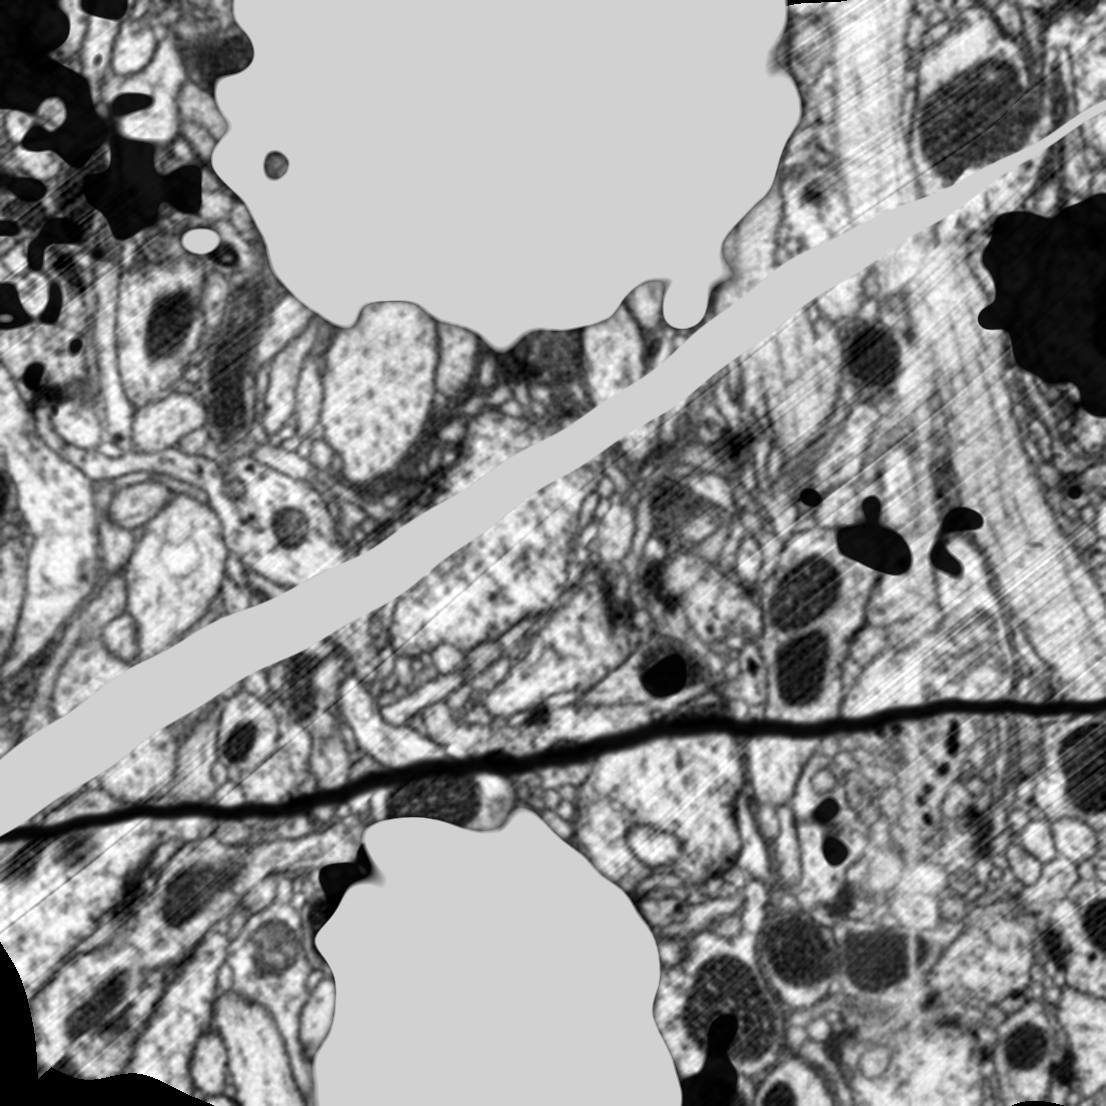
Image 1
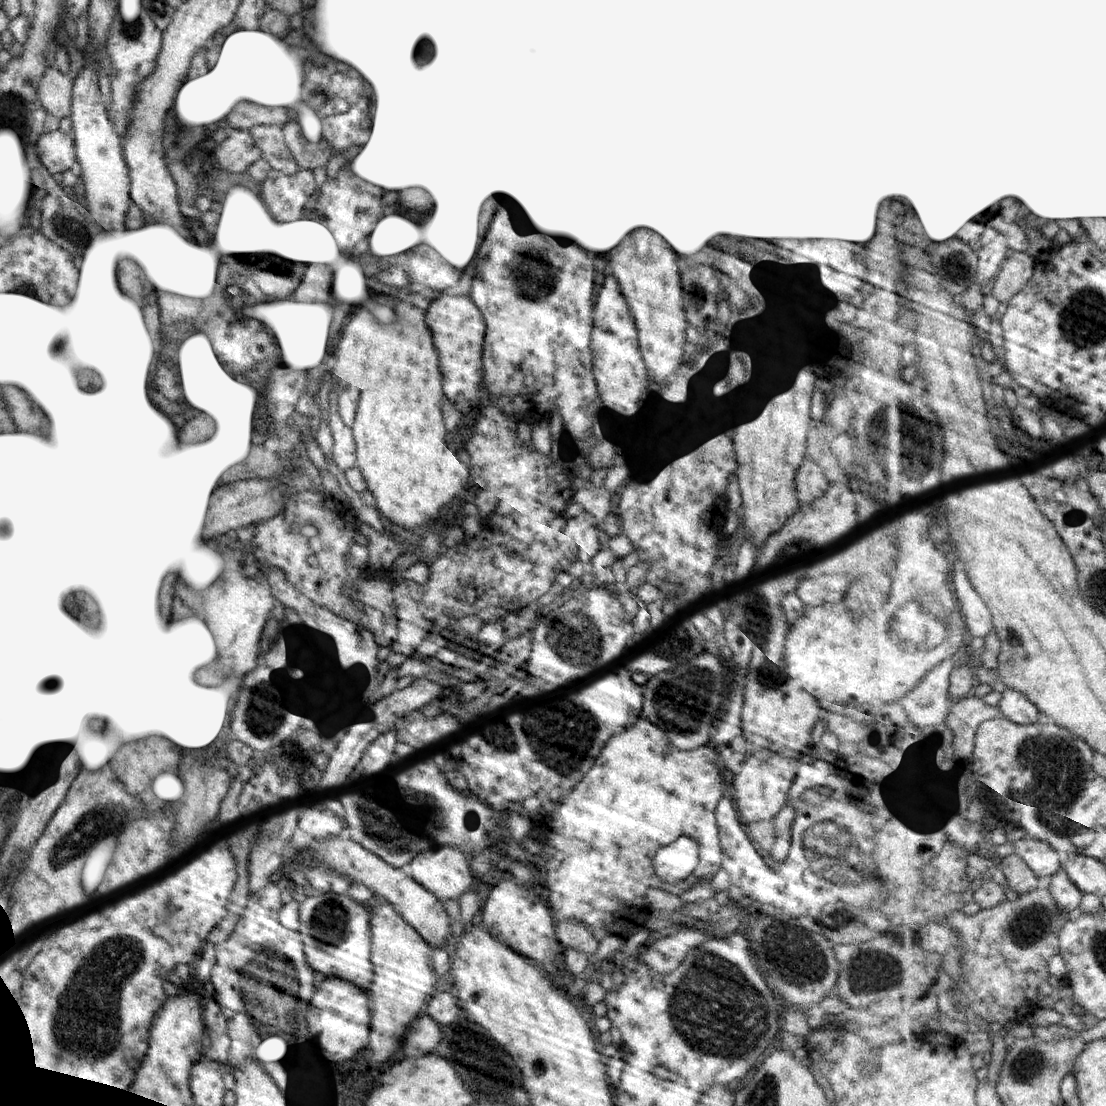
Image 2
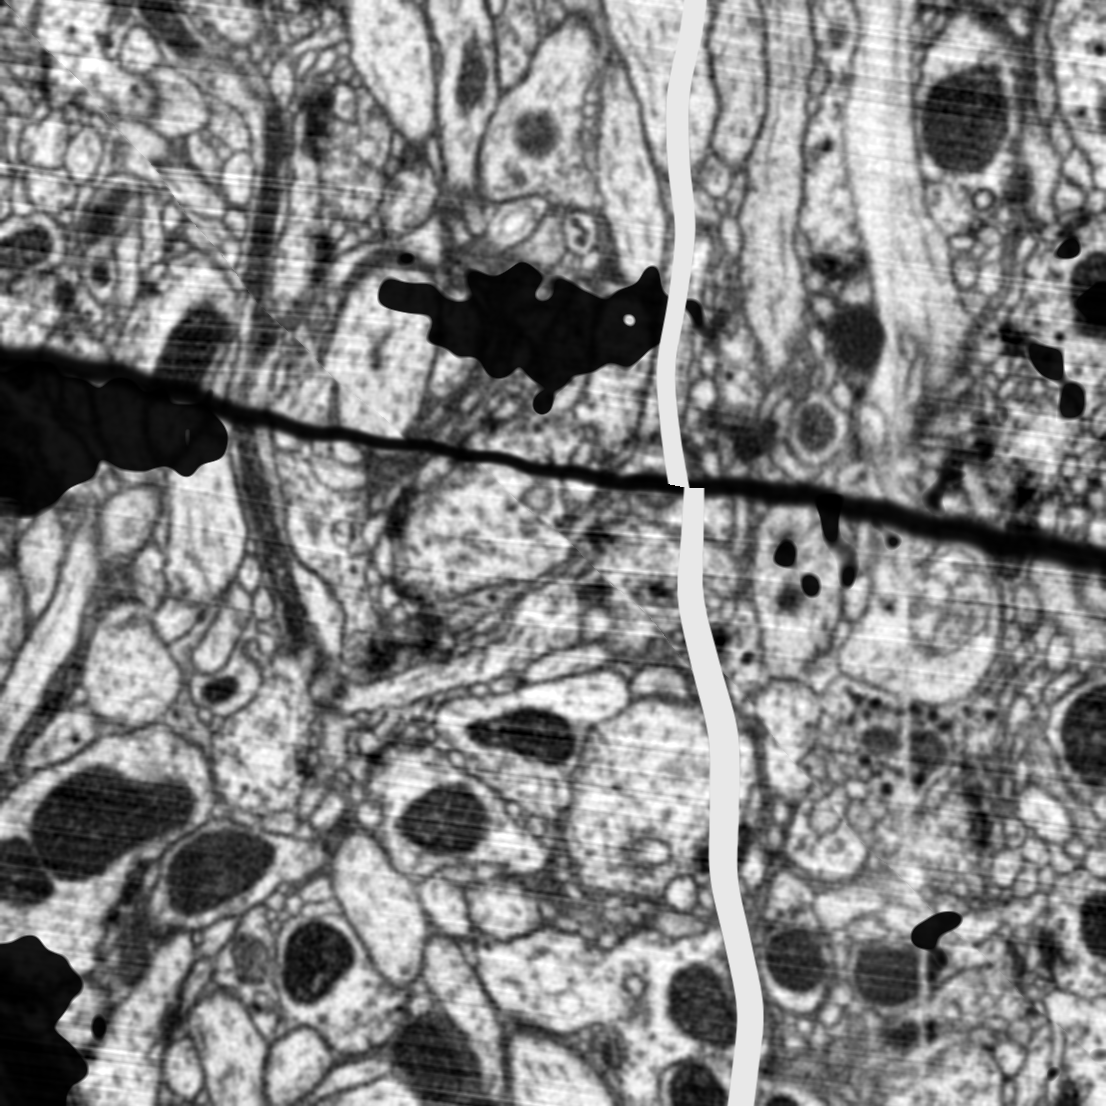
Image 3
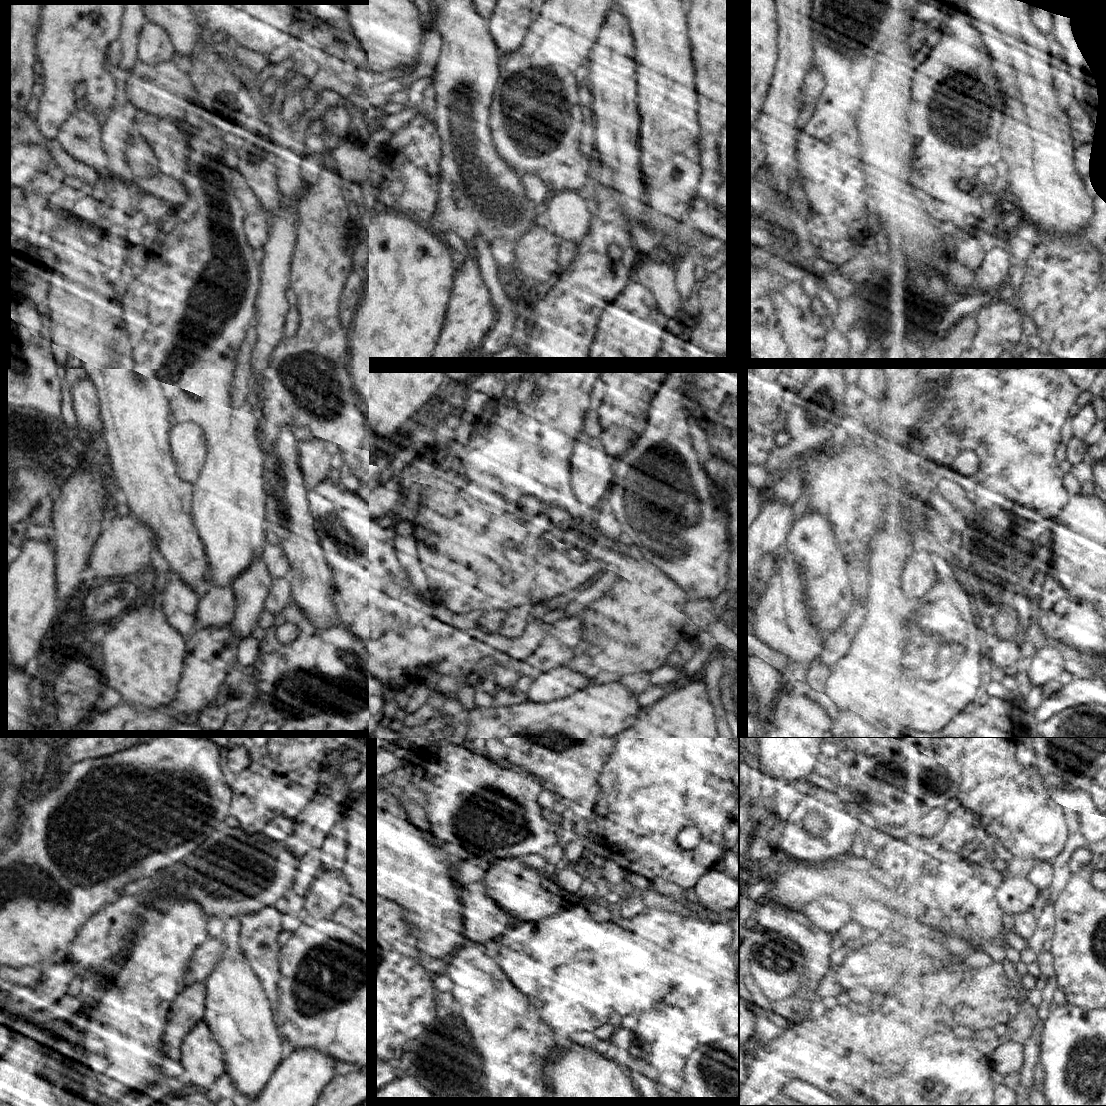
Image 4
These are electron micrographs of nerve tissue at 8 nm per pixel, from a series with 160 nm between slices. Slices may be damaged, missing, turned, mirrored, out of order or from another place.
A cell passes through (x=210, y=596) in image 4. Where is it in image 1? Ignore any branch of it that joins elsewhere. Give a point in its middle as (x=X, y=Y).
(x=119, y=638)

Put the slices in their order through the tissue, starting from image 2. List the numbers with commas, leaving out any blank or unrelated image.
2, 1, 3, 4

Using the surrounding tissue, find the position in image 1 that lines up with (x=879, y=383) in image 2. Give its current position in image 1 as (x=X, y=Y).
(x=910, y=392)

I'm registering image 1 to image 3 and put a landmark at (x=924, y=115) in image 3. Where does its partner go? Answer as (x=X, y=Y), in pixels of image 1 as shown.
(x=917, y=124)

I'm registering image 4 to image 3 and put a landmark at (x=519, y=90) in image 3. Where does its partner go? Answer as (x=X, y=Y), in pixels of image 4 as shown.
(x=513, y=76)

